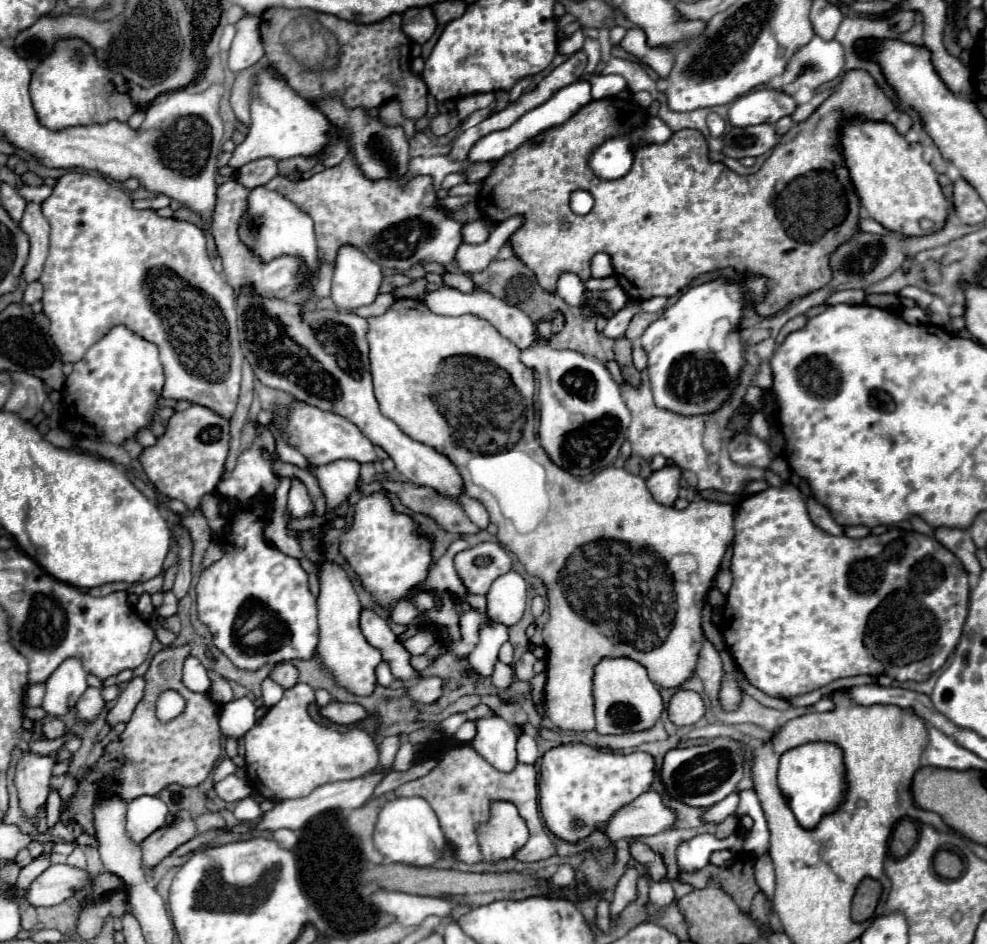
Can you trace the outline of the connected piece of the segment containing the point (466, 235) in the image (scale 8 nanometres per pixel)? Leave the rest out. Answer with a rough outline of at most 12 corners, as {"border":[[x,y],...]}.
{"border":[[481,221],[463,227],[463,241],[477,245],[487,241],[489,231]]}

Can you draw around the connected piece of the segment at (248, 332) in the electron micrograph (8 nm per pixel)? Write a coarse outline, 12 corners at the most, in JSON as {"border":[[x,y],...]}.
{"border":[[239,291],[263,385],[347,417],[413,485],[463,477],[379,411],[365,317]]}

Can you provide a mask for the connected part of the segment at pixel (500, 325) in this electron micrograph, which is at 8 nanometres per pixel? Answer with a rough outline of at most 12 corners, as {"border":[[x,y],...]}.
{"border":[[445,287],[425,297],[437,315],[473,313],[519,349],[541,341],[527,313],[487,291]]}

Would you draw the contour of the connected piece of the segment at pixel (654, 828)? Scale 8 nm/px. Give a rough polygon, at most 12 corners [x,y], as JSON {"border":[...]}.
{"border":[[647,791],[613,815],[611,841],[671,829],[677,811]]}

